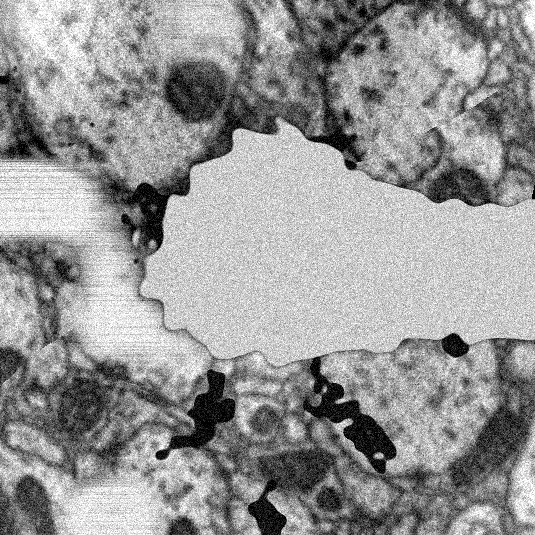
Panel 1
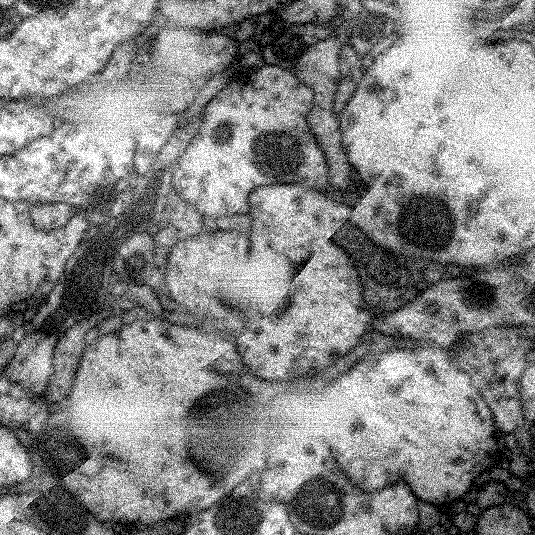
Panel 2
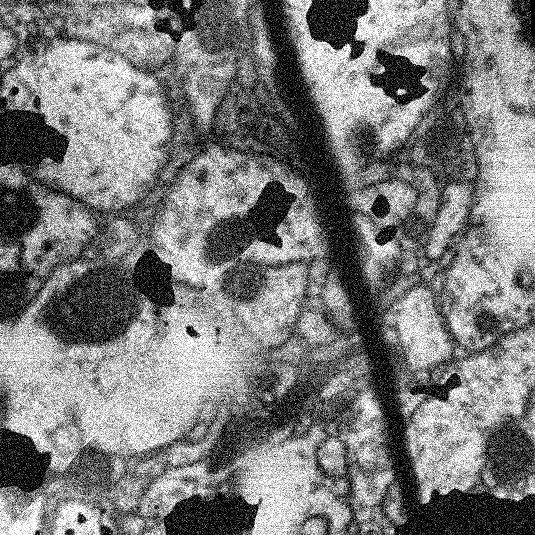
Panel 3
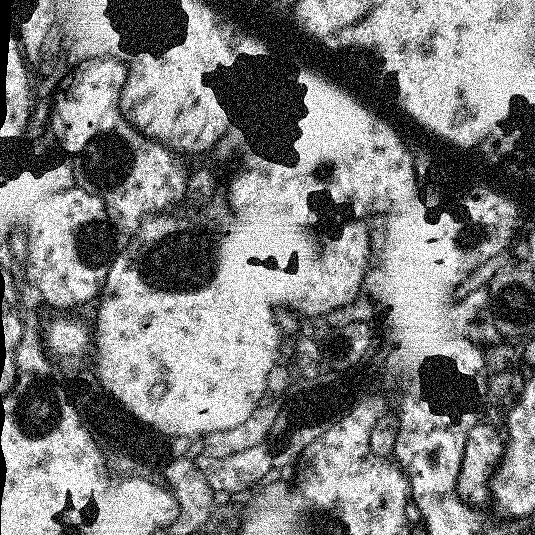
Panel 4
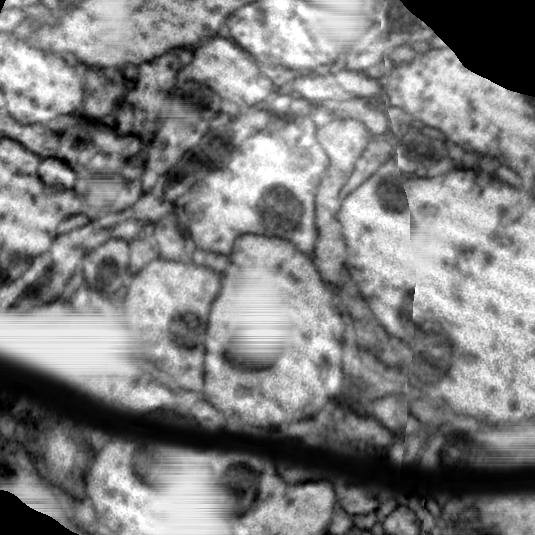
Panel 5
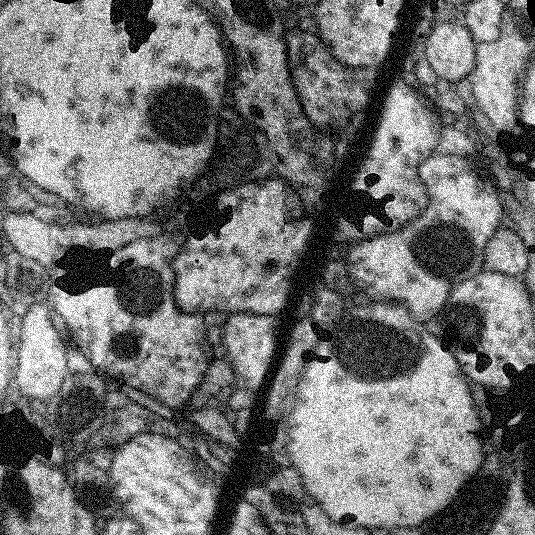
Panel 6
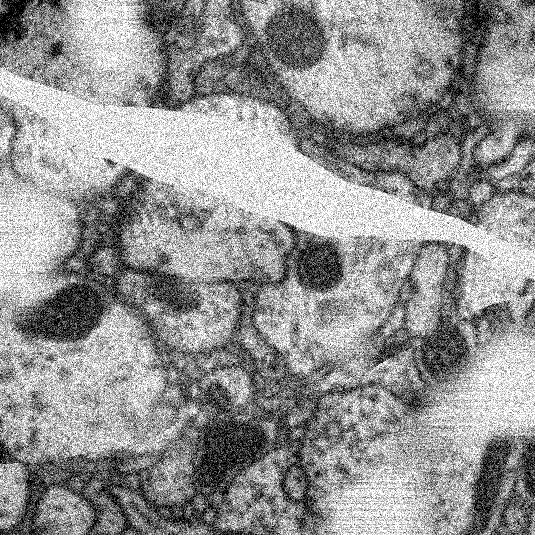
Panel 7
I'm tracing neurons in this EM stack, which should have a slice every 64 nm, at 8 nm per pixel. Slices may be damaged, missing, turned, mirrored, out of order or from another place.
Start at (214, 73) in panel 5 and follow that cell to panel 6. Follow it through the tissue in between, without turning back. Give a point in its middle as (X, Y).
(41, 367)

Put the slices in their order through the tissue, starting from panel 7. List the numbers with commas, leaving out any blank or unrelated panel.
7, 1, 6, 4, 2, 3, 5

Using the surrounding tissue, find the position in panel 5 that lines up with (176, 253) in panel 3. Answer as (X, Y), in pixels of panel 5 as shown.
(230, 391)

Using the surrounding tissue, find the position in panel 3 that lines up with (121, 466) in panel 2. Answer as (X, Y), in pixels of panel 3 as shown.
(60, 408)

